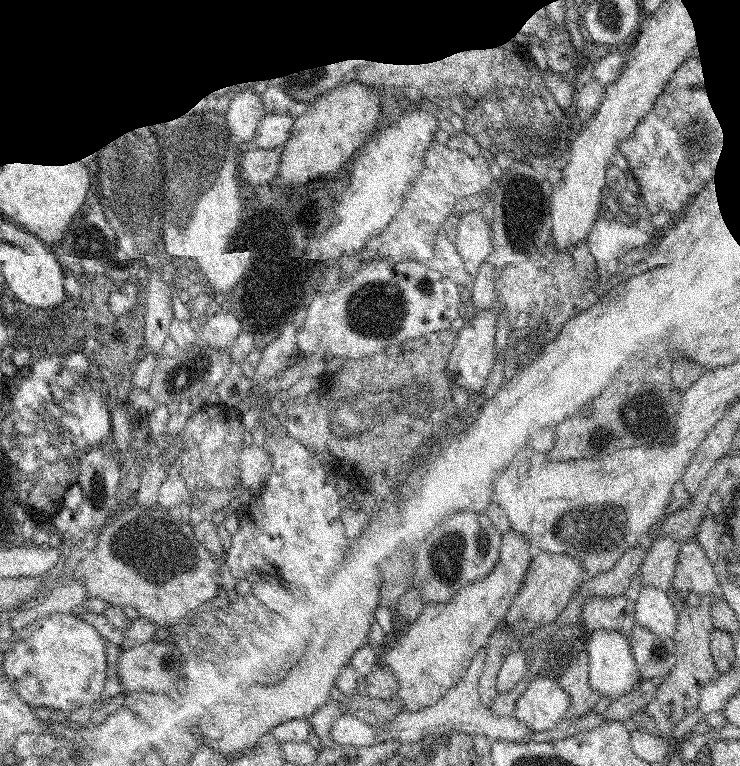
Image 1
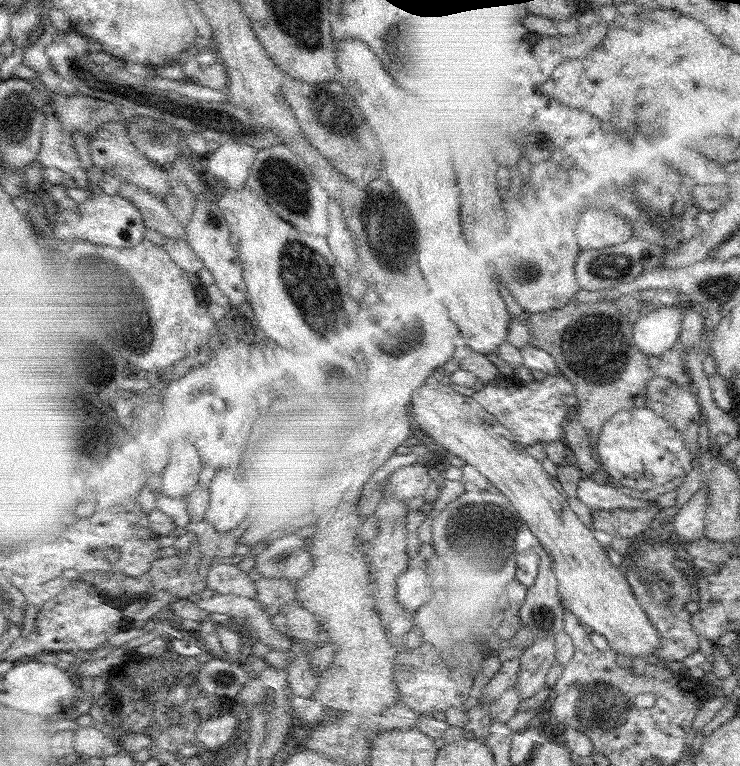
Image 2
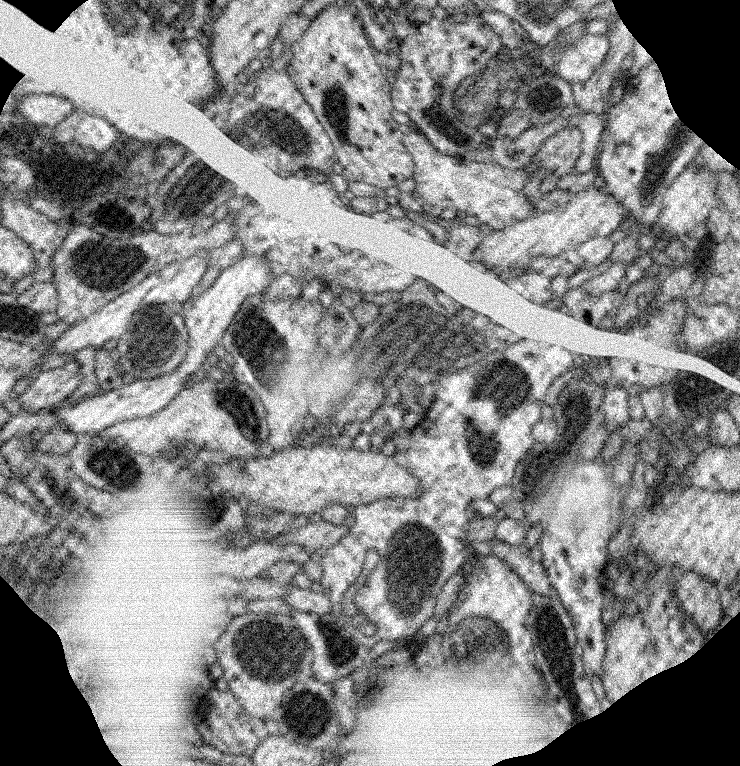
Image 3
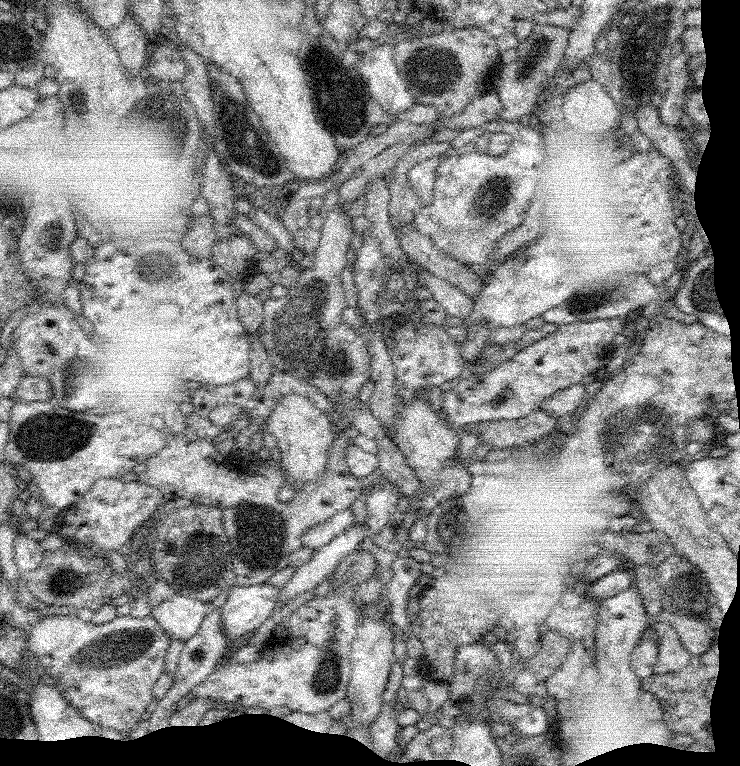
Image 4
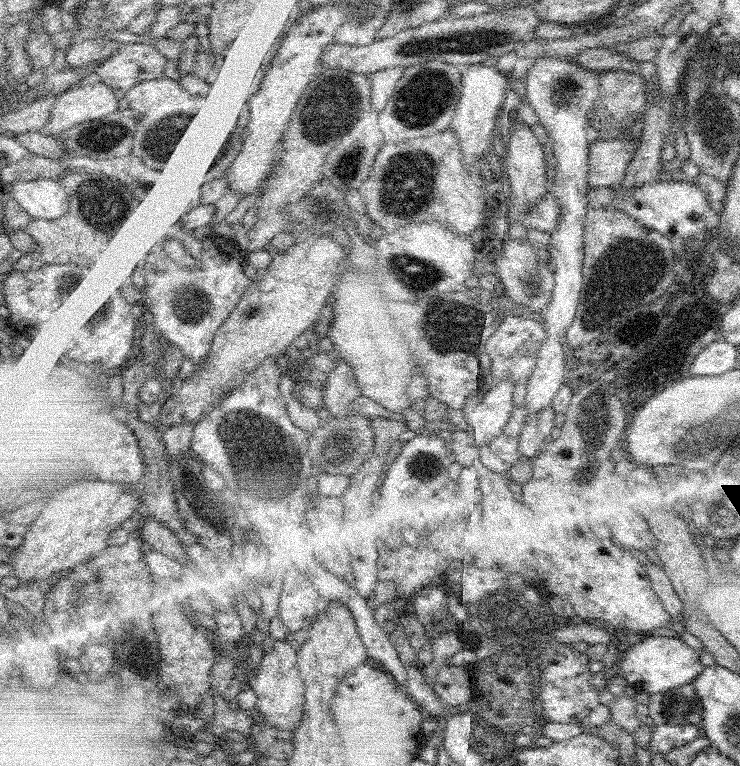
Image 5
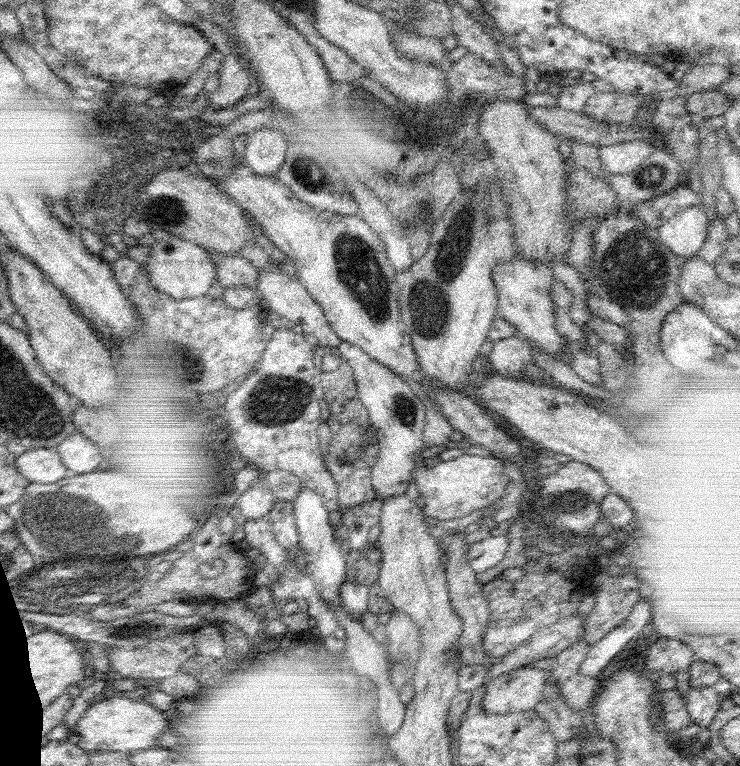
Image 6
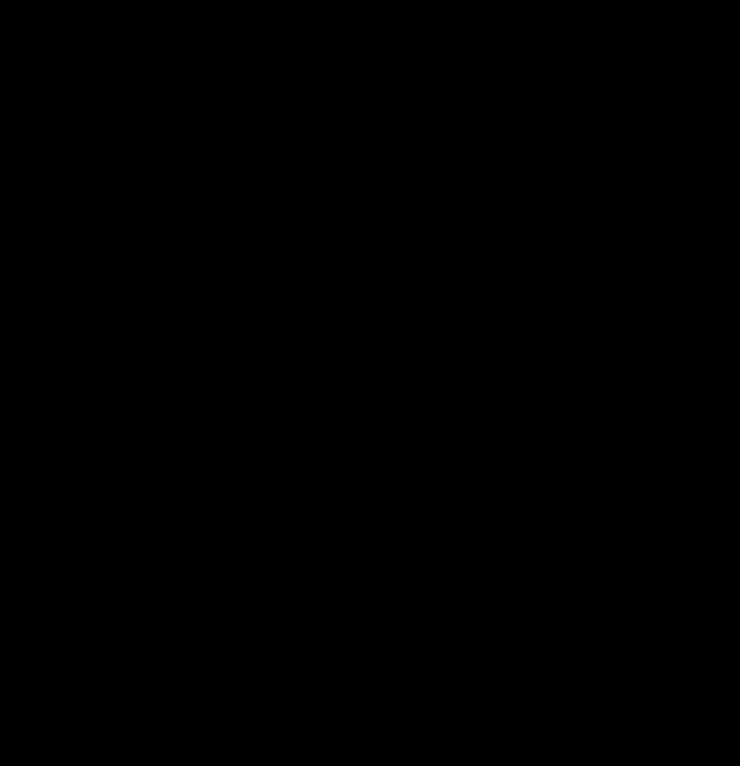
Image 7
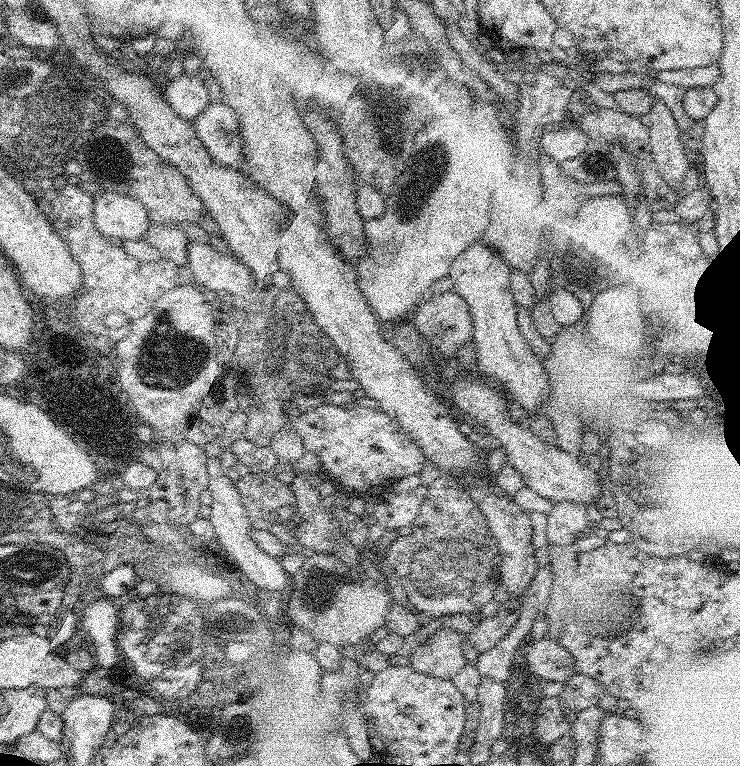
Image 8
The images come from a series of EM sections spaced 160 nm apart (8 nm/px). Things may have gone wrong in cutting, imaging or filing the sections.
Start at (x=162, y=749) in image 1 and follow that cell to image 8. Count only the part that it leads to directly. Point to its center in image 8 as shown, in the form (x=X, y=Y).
(x=548, y=660)

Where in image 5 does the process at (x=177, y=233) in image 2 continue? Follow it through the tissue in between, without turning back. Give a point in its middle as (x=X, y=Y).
(x=607, y=162)

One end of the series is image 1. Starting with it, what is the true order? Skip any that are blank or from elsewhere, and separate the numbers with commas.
1, 8, 6, 2, 5, 3, 4

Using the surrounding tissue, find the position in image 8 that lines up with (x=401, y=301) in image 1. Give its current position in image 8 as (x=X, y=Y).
(x=172, y=345)

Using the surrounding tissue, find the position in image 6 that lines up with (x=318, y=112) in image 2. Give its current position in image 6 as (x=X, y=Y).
(x=334, y=89)

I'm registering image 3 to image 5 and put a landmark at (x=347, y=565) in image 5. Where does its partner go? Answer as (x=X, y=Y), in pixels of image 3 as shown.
(x=533, y=236)

